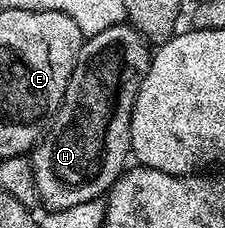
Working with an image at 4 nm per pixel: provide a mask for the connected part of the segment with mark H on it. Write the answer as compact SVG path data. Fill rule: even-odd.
M130 23L122 25L114 25L105 31L101 31L97 35L87 37L83 42L79 58L75 64L73 75L67 84L67 90L63 96L63 102L59 108L59 114L51 122L51 128L47 130L42 141L31 150L29 156L31 159L31 166L33 167L33 179L37 183L37 191L39 192L39 200L48 210L54 211L57 209L68 209L69 207L77 207L77 203L89 203L90 201L98 201L111 189L116 181L123 176L125 166L129 161L129 154L131 153L131 120L133 119L133 103L137 99L137 91L139 90L139 82L143 80L145 71L147 70L147 63L149 60L148 42L145 40L143 34L138 33Z

